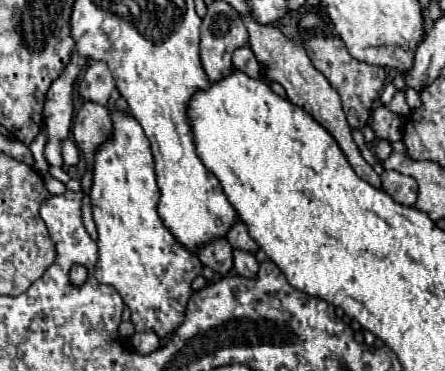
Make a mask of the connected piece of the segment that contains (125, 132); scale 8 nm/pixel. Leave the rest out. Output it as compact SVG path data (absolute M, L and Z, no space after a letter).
M112 113L114 133L112 137L98 149L94 159L94 183L90 191L92 215L98 229L98 263L96 263L96 279L104 285L112 285L124 303L132 311L132 325L138 333L154 331L160 339L170 335L184 321L186 303L192 295L192 281L202 273L202 263L198 255L188 251L176 237L166 229L162 219L158 217L158 201L160 189L156 185L154 173L154 157L150 151L150 141L144 135L140 123L128 113Z

